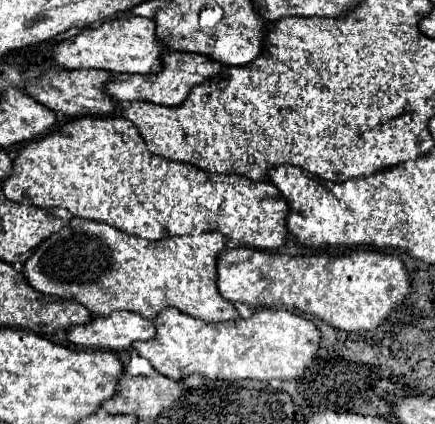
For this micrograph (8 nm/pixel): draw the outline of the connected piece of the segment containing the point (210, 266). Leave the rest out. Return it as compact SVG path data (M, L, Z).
M72 218L68 226L64 226L58 234L52 234L36 248L36 252L24 262L22 276L26 282L48 296L58 296L66 300L76 300L90 314L108 316L114 310L136 312L142 318L152 320L158 310L176 306L184 314L192 318L200 318L204 322L226 322L234 320L238 312L230 302L226 302L216 288L216 254L224 248L224 236L220 232L202 232L194 236L174 236L162 240L142 240L130 234L124 234L118 228L110 228L102 222Z

